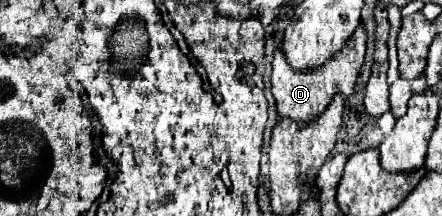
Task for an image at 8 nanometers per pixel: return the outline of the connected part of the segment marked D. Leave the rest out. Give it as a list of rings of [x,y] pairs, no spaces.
[[[358,24],[354,34],[346,40],[340,54],[334,54],[330,58],[330,62],[326,62],[318,68],[310,68],[306,72],[298,72],[292,66],[288,66],[286,54],[284,54],[282,46],[278,46],[274,52],[274,58],[272,58],[272,94],[276,98],[278,114],[288,116],[298,122],[300,120],[308,122],[316,114],[320,114],[320,110],[324,110],[324,106],[328,106],[328,102],[332,100],[332,96],[336,92],[342,92],[344,96],[352,94],[360,66],[364,62],[364,52],[366,52],[366,32],[364,32],[362,24]]]

